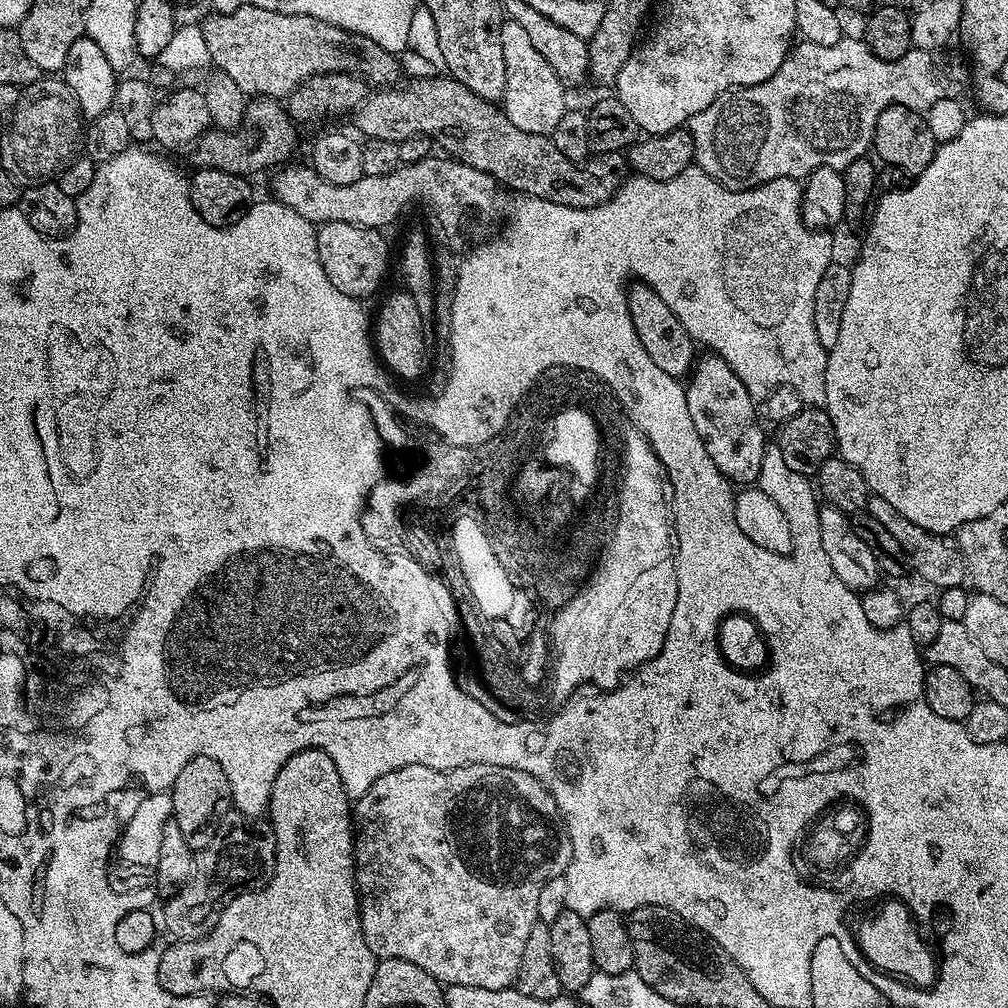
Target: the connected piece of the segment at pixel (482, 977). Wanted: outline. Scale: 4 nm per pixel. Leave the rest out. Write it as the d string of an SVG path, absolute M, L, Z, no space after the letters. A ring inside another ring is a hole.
M415 764L402 766L390 774L382 774L366 794L354 804L354 835L356 838L356 890L360 893L360 921L366 946L380 960L405 960L422 966L441 985L478 986L482 990L502 990L515 985L518 966L522 966L522 950L526 950L526 938L538 923L538 898L542 886L550 878L565 875L572 861L572 843L568 828L558 810L558 802L546 790L538 778L522 770L489 764L467 764L461 768L436 770L430 766Z

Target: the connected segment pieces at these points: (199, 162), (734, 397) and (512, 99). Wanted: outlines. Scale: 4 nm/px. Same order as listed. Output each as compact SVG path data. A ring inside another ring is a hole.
M257 99L250 108L250 122L236 131L224 131L213 127L196 141L194 145L196 153L192 156L193 165L196 168L226 170L226 174L252 178L255 172L264 172L272 167L275 169L289 161L286 159L296 148L295 127L297 128L297 125L289 116L287 107L279 99Z
M704 355L695 361L684 389L694 430L698 430L698 438L702 438L706 454L710 454L714 466L718 466L727 480L736 486L755 485L760 479L766 441L764 428L752 405L752 396L744 385L747 384L745 377L737 374L735 367L723 355Z
M505 19L500 26L500 41L502 42L502 58L506 62L506 86L502 107L506 118L518 126L518 130L526 130L530 134L548 136L558 126L562 114L566 110L564 92L566 86L550 70L546 58L534 50L534 45L526 35L526 30L518 26L518 22Z

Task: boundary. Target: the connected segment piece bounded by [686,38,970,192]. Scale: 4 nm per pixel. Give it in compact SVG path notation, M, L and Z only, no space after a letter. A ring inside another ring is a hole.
M842 38L838 42L834 42L834 46L814 46L800 42L789 51L787 58L782 62L782 66L778 66L776 73L770 78L766 78L766 82L758 82L754 86L746 86L745 88L730 88L718 98L714 98L714 102L710 102L710 106L706 106L706 110L694 114L694 118L688 120L686 127L694 142L694 164L695 167L706 170L706 174L710 174L710 178L717 180L722 186L733 188L735 192L741 192L747 188L757 188L774 178L782 178L783 176L789 176L792 180L807 178L812 172L822 167L843 170L850 166L850 162L865 159L869 155L868 152L872 148L872 135L878 122L878 114L882 114L882 110L895 104L901 104L913 110L927 110L934 102L939 102L942 99L957 99L961 95L959 92L964 87L967 89L969 84L970 68L965 57L963 60L962 57L955 56L952 50L938 52L913 50L897 60L883 60L875 56L860 38L856 38L856 40Z

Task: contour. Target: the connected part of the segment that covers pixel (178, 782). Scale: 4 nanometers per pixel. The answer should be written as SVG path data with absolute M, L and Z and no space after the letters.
M199 756L193 760L185 760L182 774L178 774L178 778L173 781L170 791L172 793L171 819L175 820L178 830L182 830L182 838L186 838L186 846L190 846L193 850L203 850L216 837L217 825L229 815L233 807L232 787L227 774L222 770L222 766L218 766L218 762L214 762L214 758Z

